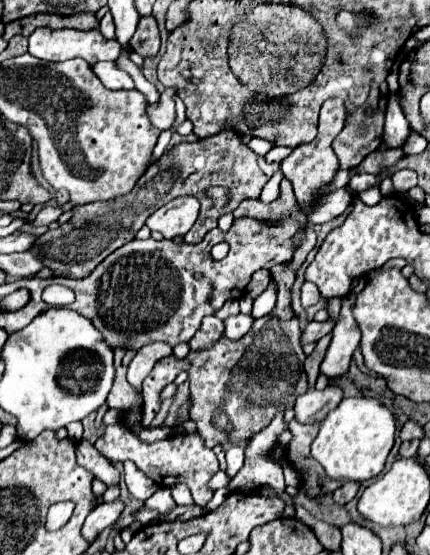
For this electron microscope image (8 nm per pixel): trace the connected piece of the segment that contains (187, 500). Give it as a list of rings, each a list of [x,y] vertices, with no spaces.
[[[174,484],[170,490],[172,490],[172,498],[176,500],[176,504],[180,504],[180,506],[194,506],[192,494],[188,492],[186,484]]]

